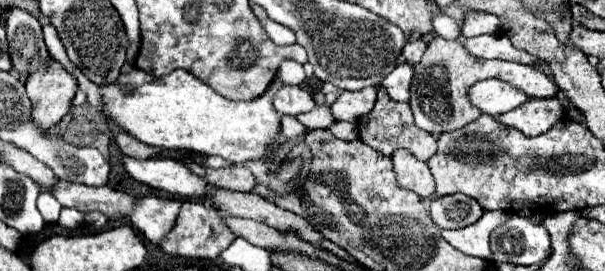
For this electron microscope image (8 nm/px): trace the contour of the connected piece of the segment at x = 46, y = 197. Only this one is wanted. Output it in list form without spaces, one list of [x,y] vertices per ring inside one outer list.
[[[43,192],[37,200],[39,212],[45,218],[45,222],[57,222],[59,212],[61,212],[61,204],[55,200],[55,196],[51,192]]]

